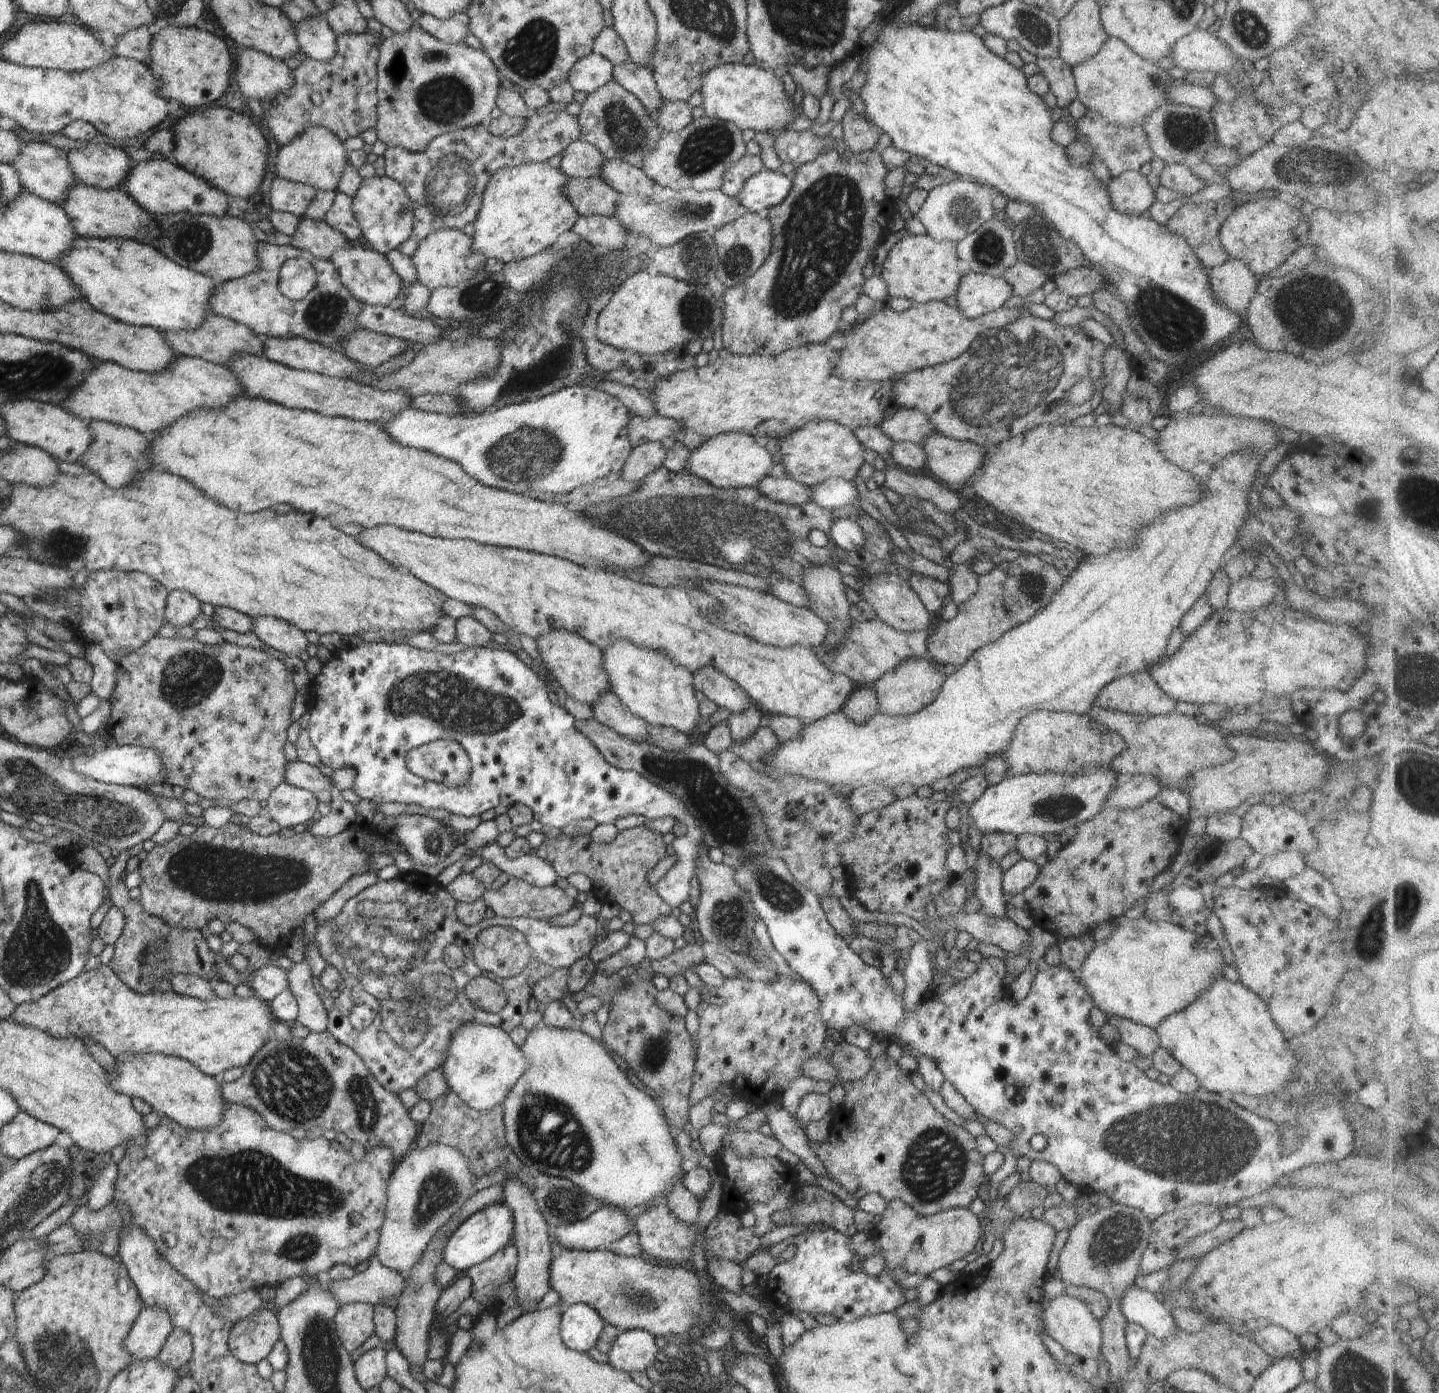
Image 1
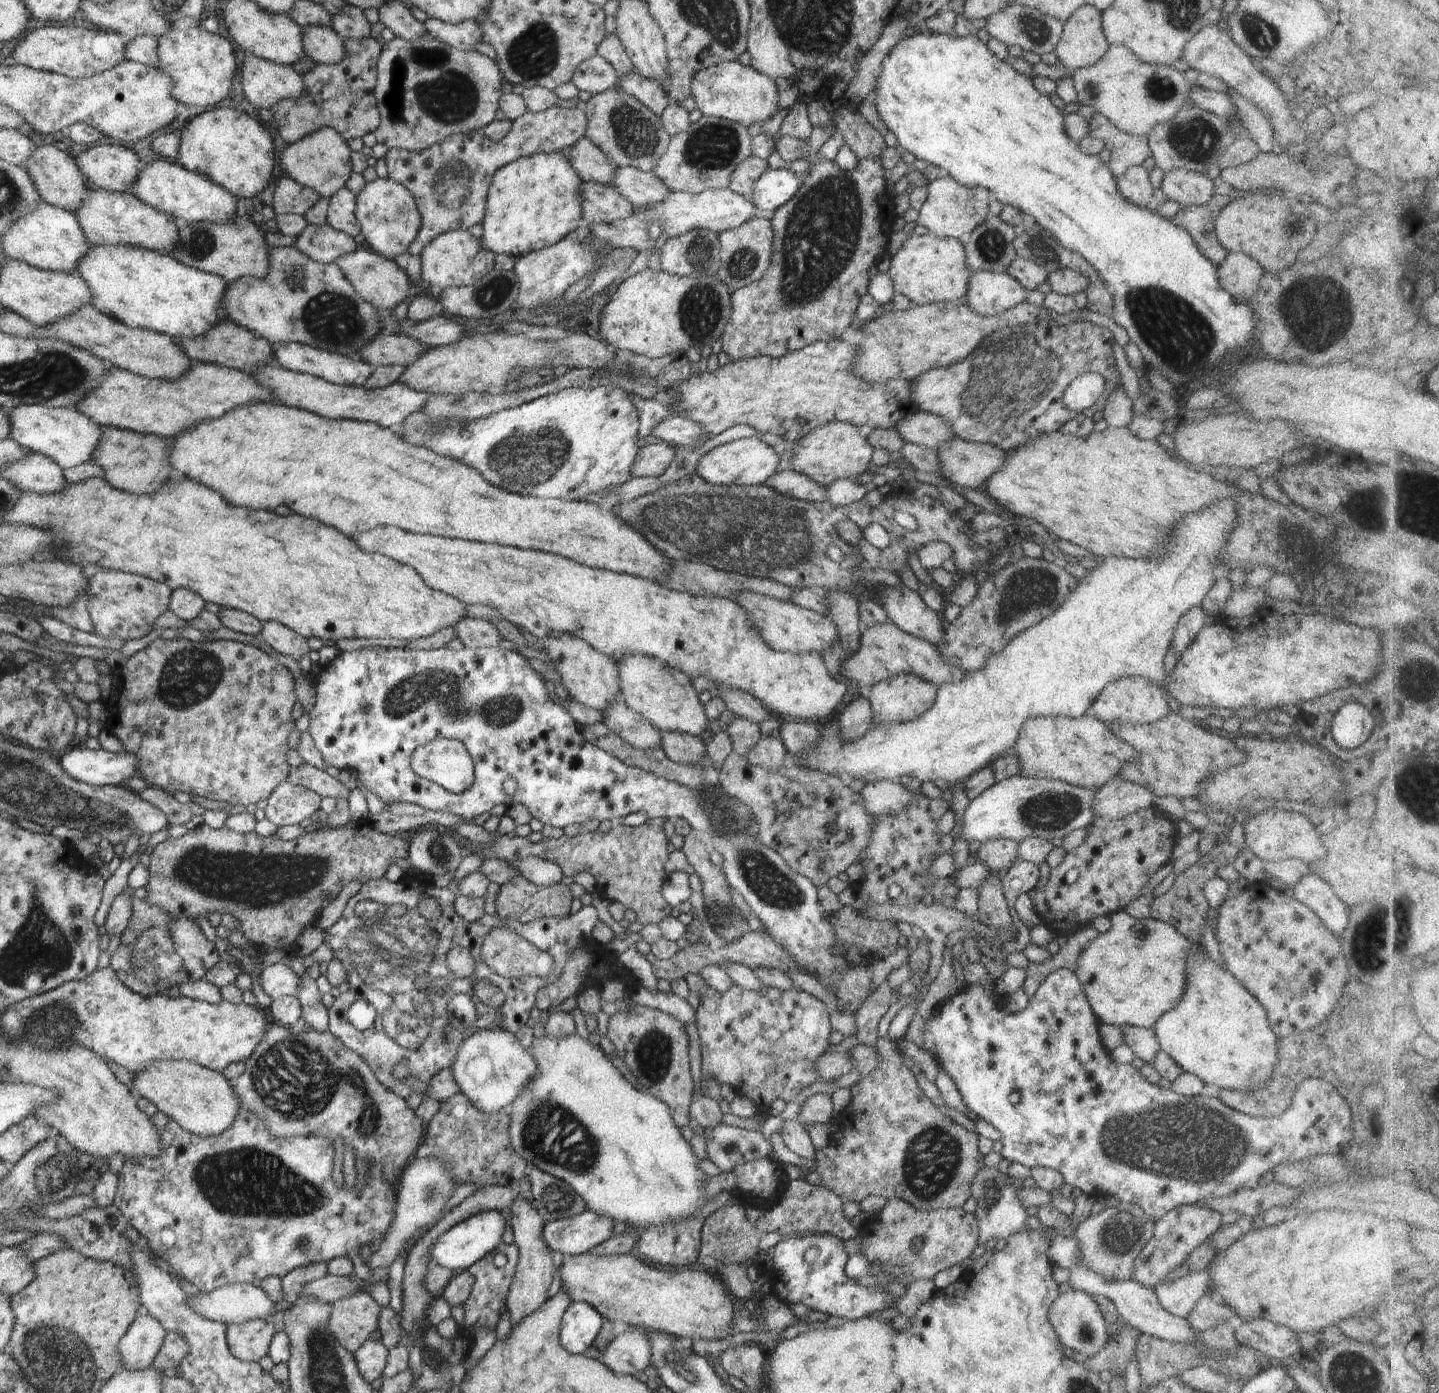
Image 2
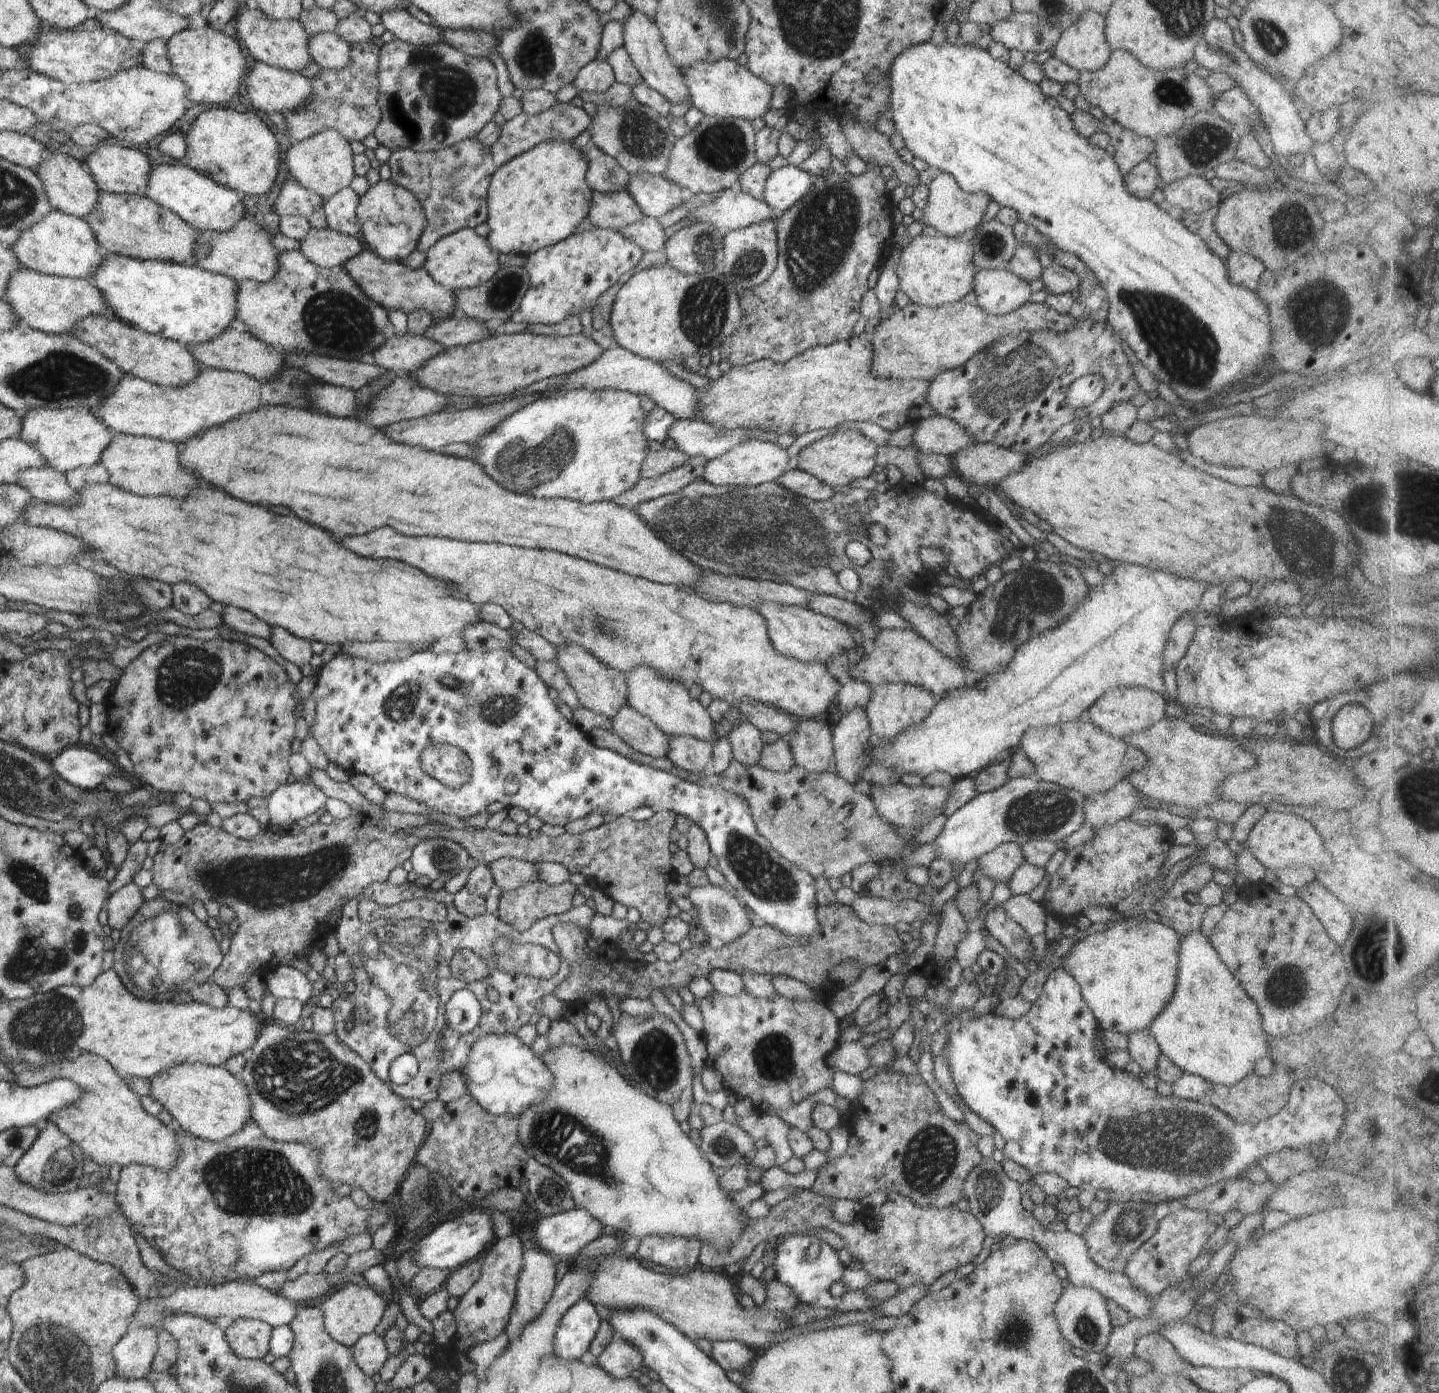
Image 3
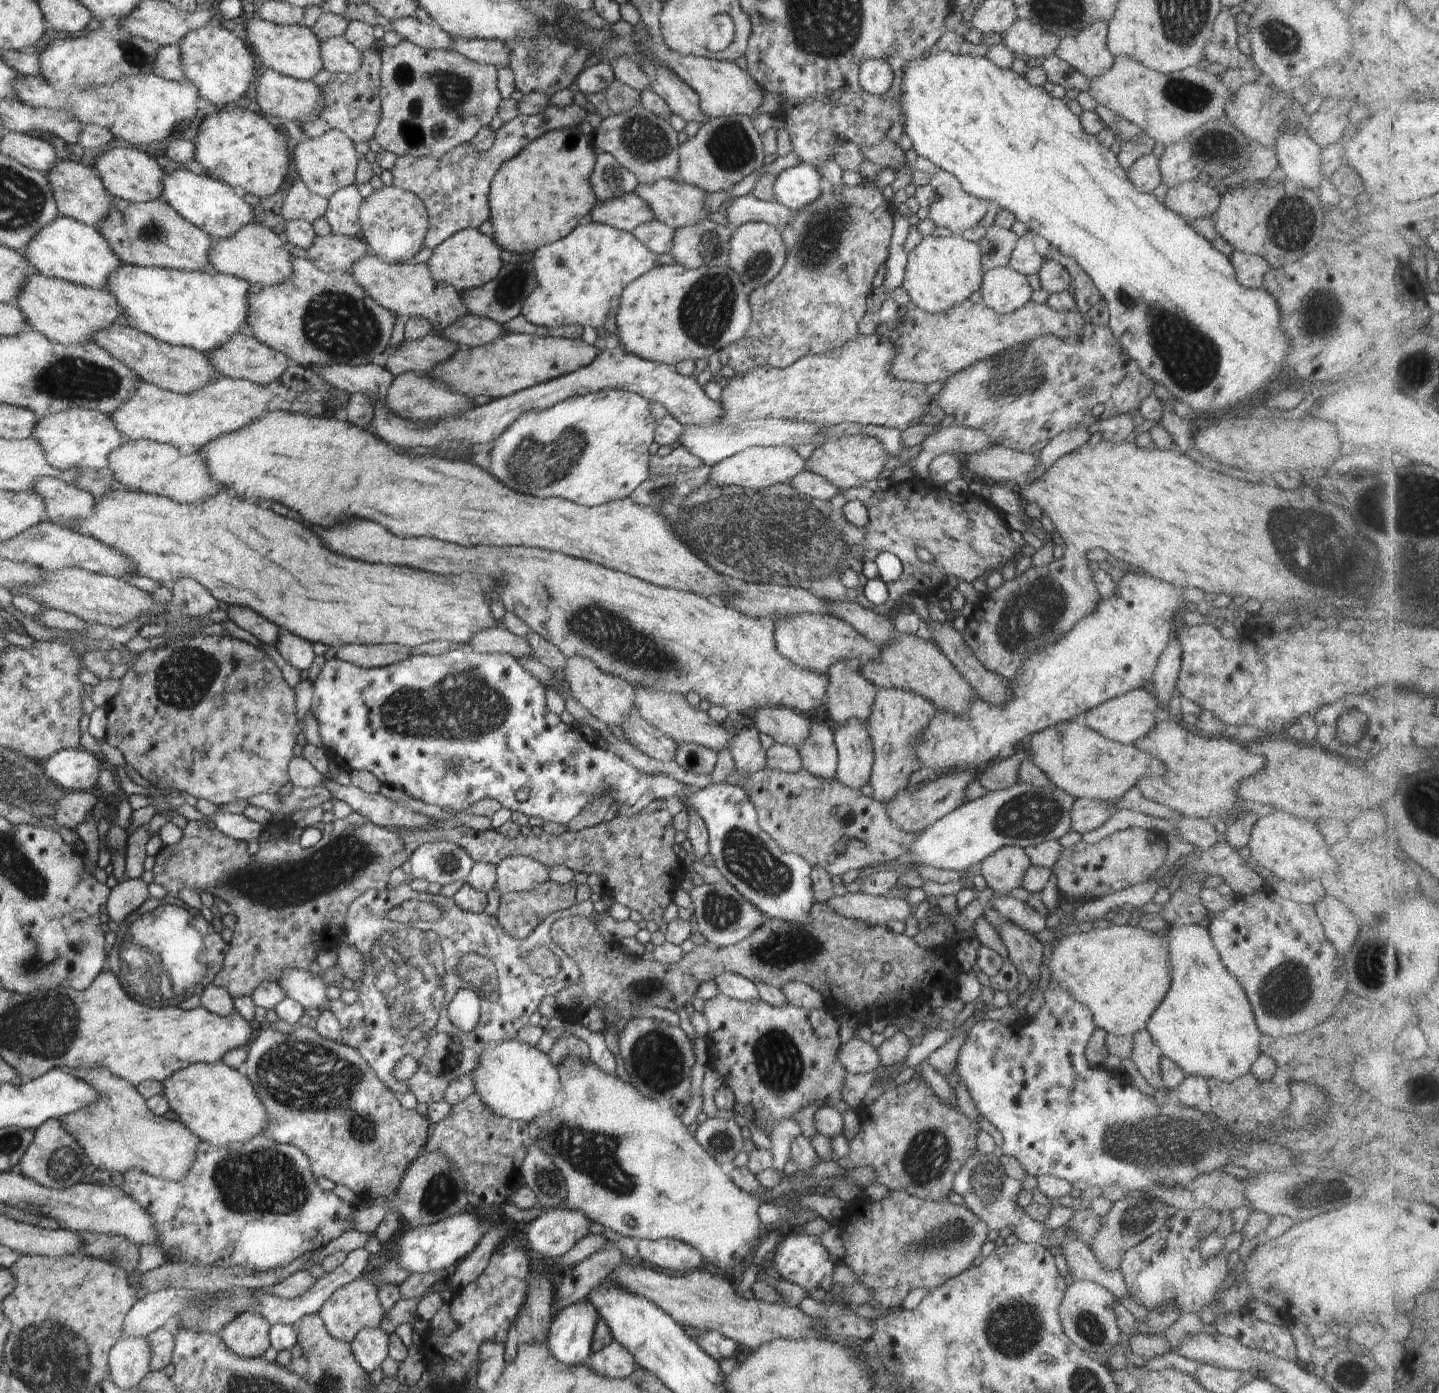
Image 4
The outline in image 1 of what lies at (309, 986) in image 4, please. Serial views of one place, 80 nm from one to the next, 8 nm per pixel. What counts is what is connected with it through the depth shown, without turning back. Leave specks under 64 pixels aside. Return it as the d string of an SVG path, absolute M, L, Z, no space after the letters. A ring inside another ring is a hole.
M270 962L256 970L251 981L247 980L246 983L267 1004L281 992L289 990L288 979L284 970L275 967Z

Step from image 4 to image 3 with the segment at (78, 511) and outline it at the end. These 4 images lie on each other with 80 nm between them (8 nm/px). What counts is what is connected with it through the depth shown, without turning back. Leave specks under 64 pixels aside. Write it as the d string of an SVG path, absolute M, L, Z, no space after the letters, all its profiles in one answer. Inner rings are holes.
M50 465L18 471L16 480L18 485L25 488L38 501L68 506L79 503L78 490L73 490L68 485L64 473L58 472Z

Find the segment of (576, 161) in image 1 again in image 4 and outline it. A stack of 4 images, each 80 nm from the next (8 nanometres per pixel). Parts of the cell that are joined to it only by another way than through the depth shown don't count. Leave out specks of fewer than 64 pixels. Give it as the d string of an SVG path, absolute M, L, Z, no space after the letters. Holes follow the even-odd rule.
M593 146L596 157L589 183L597 199L607 201L634 192L637 178L626 170L611 154Z

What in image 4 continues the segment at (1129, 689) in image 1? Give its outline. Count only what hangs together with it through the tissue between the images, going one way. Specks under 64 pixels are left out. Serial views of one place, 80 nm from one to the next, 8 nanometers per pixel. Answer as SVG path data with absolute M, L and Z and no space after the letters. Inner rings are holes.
M1150 688L1136 689L1105 700L1092 710L1088 710L1084 716L1084 724L1106 738L1125 745L1137 746L1137 742L1151 731L1152 726L1156 725L1156 711L1160 706L1161 703L1158 702Z

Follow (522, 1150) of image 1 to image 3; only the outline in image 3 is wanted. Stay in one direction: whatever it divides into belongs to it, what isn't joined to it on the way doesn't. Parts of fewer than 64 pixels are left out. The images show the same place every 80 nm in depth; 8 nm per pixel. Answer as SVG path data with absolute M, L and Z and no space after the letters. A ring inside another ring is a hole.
M561 1044L561 1046L549 1046L546 1052L539 1057L552 1073L552 1086L540 1102L529 1104L517 1116L519 1118L517 1139L524 1147L524 1152L527 1152L540 1164L551 1168L565 1180L578 1209L584 1209L594 1218L597 1218L603 1226L614 1228L616 1233L624 1238L637 1237L643 1239L648 1235L676 1235L684 1238L696 1237L701 1244L703 1242L714 1243L719 1247L729 1247L738 1239L738 1236L741 1236L743 1228L752 1223L744 1209L737 1208L732 1200L726 1198L728 1193L719 1186L719 1177L714 1174L712 1165L703 1157L699 1146L680 1129L680 1123L676 1120L674 1111L667 1104L644 1094L636 1087L632 1087L629 1080L620 1074L616 1066L607 1063L602 1057L595 1055L592 1050L581 1049L576 1045Z

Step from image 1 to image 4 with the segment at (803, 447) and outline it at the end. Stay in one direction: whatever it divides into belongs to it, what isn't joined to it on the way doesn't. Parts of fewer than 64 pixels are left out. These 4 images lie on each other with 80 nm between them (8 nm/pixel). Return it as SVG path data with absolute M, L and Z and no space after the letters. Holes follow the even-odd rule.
M844 435L841 438L828 439L816 447L806 460L805 470L824 477L839 490L860 487L867 480L874 480L884 471L884 464L890 455L882 443L868 435Z

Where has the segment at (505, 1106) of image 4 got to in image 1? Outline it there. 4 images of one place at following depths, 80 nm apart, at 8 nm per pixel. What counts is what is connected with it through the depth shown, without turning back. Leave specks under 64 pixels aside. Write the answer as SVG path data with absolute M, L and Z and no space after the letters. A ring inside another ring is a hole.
M465 1021L453 1032L443 1056L441 1072L450 1091L470 1108L487 1111L502 1102L526 1072L529 1060L507 1032L494 1025Z

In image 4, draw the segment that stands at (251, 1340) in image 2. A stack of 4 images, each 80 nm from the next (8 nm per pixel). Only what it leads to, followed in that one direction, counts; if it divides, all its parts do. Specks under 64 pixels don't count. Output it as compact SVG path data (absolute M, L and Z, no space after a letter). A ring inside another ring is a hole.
M250 1313L238 1314L220 1332L221 1339L233 1353L251 1359L264 1357L270 1346L269 1322Z

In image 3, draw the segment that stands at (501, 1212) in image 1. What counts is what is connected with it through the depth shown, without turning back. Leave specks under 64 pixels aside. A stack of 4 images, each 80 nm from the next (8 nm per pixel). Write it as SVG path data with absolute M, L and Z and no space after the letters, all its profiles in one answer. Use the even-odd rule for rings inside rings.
M488 1210L464 1212L453 1220L440 1220L436 1228L432 1226L425 1235L413 1248L415 1263L418 1263L421 1268L432 1267L455 1271L483 1254L486 1246L494 1240L492 1215Z

